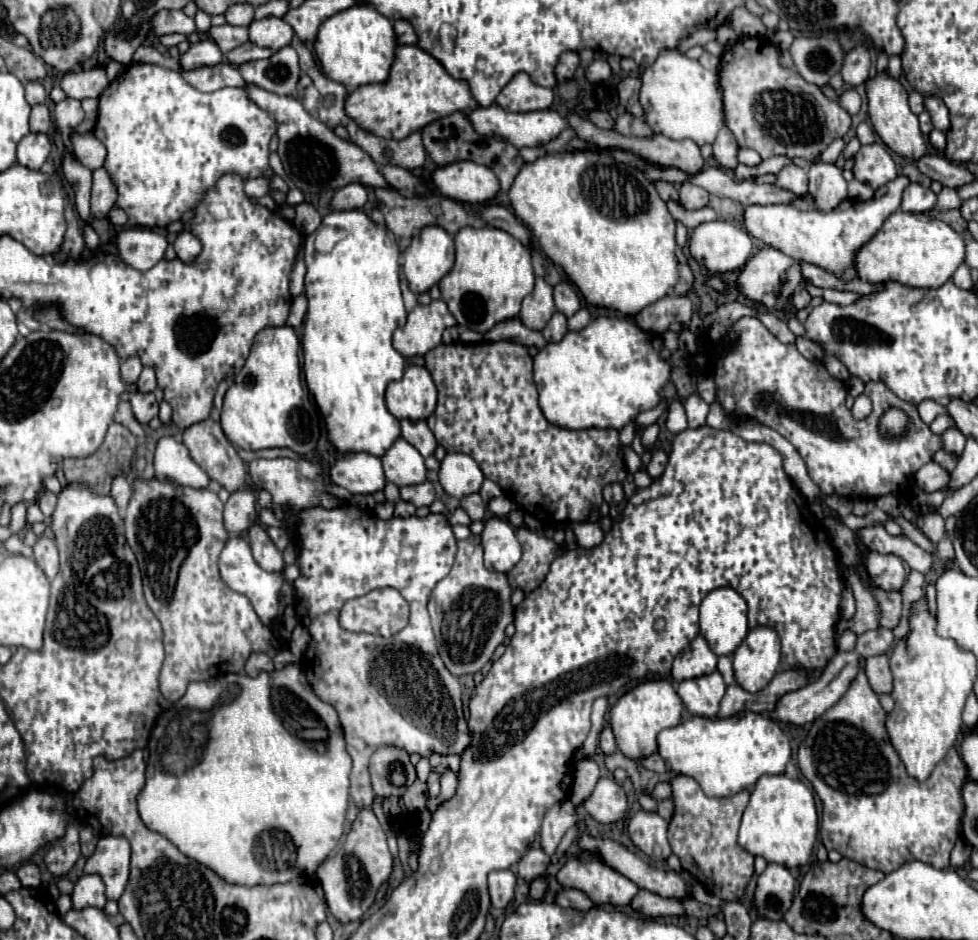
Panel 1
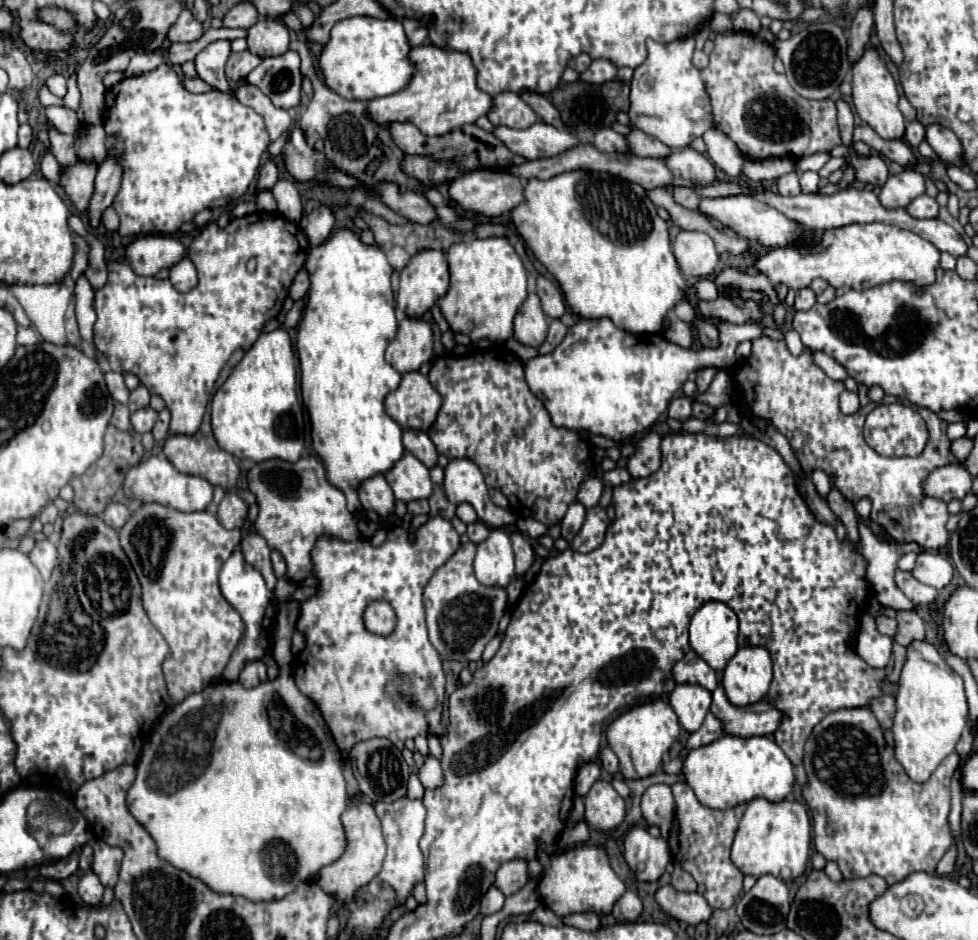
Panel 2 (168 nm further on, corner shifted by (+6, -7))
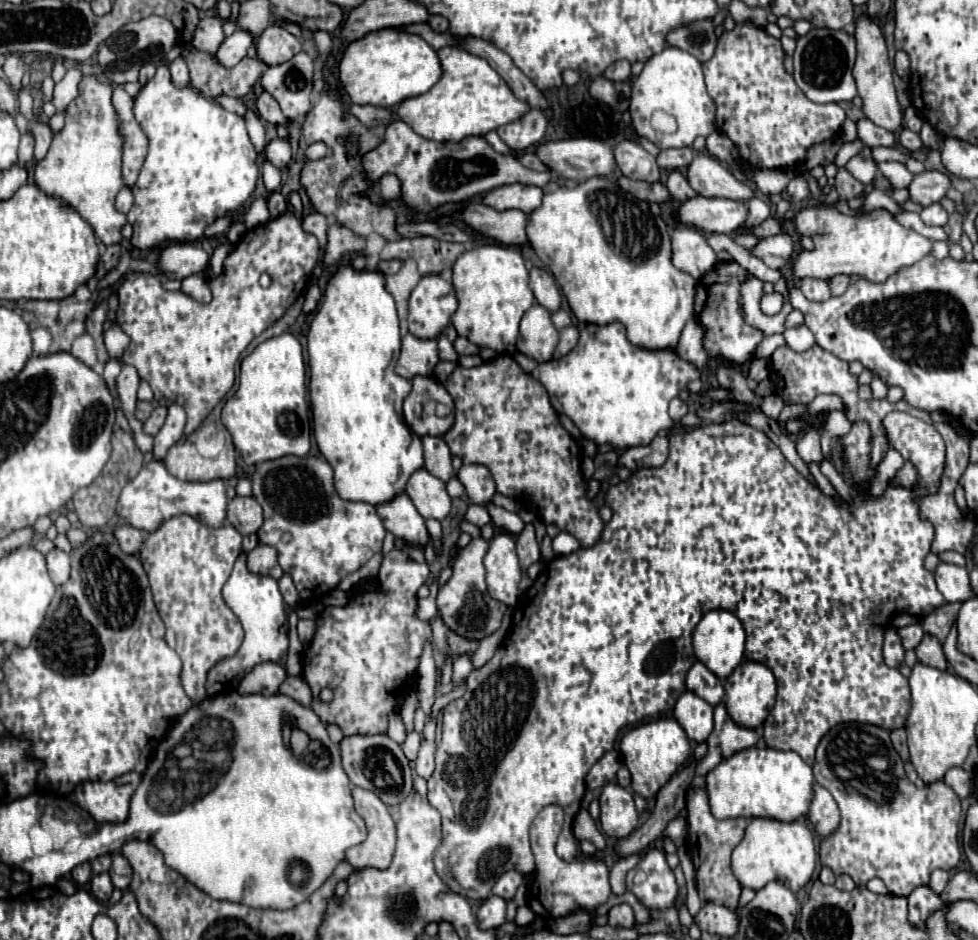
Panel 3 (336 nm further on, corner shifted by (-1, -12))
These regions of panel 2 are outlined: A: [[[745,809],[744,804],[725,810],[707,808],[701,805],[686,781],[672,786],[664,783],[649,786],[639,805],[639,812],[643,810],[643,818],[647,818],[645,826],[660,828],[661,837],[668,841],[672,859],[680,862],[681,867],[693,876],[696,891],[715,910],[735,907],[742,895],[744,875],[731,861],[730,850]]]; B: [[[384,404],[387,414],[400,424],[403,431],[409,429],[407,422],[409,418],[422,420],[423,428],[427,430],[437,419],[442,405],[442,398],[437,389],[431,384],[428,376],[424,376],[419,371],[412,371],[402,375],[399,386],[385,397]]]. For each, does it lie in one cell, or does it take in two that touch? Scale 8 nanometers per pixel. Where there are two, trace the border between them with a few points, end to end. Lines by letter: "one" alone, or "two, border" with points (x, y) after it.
A: two, border (672, 786), (671, 792), (674, 809), (667, 837), (668, 840)
B: one

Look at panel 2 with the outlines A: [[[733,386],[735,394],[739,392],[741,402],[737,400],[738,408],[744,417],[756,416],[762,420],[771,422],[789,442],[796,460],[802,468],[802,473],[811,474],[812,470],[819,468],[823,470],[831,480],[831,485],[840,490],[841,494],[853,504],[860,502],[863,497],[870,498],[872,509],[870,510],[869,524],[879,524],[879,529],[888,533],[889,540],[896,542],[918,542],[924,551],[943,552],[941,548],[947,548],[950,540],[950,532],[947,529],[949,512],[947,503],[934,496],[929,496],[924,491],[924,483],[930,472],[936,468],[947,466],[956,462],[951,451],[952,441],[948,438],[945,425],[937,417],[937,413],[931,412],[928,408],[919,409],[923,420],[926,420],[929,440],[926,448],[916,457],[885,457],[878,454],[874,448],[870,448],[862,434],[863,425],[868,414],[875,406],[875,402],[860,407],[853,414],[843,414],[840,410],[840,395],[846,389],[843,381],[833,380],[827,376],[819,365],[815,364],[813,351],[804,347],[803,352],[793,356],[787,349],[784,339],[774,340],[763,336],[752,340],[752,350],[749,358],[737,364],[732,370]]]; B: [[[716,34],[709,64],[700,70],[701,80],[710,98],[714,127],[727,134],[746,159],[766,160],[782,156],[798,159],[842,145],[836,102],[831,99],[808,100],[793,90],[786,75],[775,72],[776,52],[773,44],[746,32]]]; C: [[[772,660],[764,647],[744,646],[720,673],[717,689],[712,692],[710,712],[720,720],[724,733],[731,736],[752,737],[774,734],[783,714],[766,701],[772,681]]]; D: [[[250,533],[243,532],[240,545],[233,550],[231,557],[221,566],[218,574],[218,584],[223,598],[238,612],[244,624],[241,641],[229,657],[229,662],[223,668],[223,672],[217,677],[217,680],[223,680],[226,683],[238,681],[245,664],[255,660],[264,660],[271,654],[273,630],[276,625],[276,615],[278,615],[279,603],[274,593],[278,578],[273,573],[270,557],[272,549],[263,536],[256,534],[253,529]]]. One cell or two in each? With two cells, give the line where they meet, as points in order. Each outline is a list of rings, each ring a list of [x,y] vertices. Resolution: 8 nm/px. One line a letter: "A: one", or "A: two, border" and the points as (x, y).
A: one
B: one
C: two, border (719, 683), (724, 689), (726, 698), (738, 707), (765, 699)
D: two, border (239, 546), (243, 558), (258, 571), (264, 583), (273, 591)

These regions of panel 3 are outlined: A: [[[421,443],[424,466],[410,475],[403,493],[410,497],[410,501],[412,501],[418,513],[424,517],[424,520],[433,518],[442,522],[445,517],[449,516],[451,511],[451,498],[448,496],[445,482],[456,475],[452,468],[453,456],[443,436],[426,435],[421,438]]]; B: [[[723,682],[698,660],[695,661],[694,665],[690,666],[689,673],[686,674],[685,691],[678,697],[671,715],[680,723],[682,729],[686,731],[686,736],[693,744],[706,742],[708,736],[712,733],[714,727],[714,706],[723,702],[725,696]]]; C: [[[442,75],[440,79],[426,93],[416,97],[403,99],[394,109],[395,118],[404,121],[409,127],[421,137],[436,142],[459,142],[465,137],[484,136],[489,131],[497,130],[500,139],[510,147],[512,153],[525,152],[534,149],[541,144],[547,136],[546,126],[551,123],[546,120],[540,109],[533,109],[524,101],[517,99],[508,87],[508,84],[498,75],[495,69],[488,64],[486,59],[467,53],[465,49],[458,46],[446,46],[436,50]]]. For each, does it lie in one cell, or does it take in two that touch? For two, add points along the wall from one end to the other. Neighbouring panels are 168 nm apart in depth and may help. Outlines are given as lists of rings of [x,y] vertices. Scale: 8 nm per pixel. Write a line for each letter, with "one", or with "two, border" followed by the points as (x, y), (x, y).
A: two, border (423, 468), (434, 475), (445, 481)
B: two, border (685, 690), (695, 692), (713, 706)
C: two, border (530, 108), (518, 118), (502, 124), (497, 130)

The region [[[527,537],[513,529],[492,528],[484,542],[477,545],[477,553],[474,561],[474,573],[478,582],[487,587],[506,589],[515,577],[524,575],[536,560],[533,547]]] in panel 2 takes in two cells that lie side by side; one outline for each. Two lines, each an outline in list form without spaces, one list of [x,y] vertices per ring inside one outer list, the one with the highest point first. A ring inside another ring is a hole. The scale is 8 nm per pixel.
[[[490,529],[489,537],[477,545],[474,573],[483,586],[507,588],[515,578],[515,555],[509,530]]]
[[[513,529],[510,532],[510,540],[515,555],[515,577],[524,575],[536,560],[533,547],[529,544],[527,537],[521,532]]]

